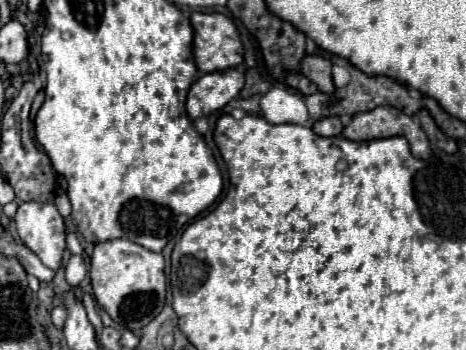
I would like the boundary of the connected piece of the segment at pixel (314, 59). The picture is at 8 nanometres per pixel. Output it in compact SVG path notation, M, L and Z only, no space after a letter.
M316 54L306 56L302 60L302 74L310 82L314 82L320 88L320 92L324 92L324 94L332 94L336 90L336 86L332 82L332 62L324 56L316 56Z

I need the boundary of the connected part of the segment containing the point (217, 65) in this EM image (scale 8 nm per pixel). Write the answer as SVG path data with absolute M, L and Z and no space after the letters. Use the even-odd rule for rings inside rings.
M192 12L190 24L194 30L192 54L196 68L202 74L234 68L242 62L242 42L228 16L220 12Z

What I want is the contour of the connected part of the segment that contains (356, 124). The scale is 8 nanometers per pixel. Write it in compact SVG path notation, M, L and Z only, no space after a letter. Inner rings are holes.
M380 106L370 112L362 112L352 116L350 124L342 132L348 140L376 140L376 138L390 138L390 136L404 136L410 144L410 150L418 158L432 156L430 142L418 122L408 118L404 112L392 106Z

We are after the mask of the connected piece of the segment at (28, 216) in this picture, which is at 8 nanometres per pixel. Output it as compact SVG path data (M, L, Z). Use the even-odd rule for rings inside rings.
M22 202L14 216L20 240L54 272L64 264L64 220L54 204Z

